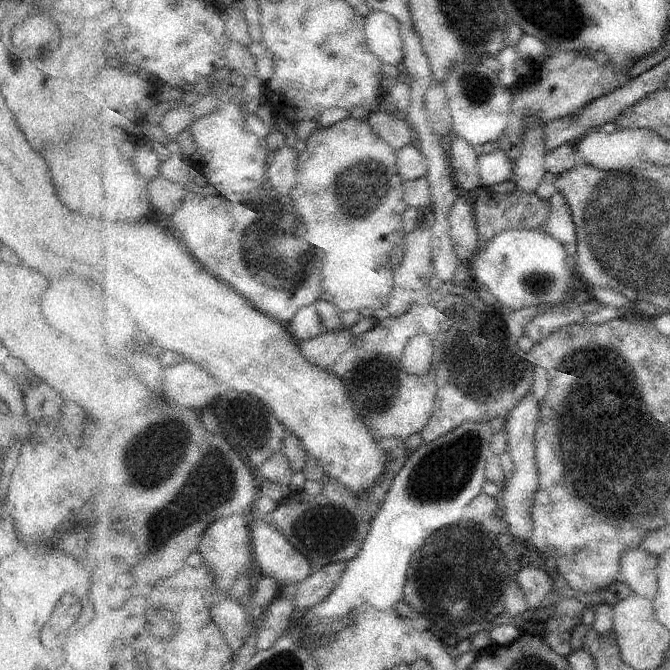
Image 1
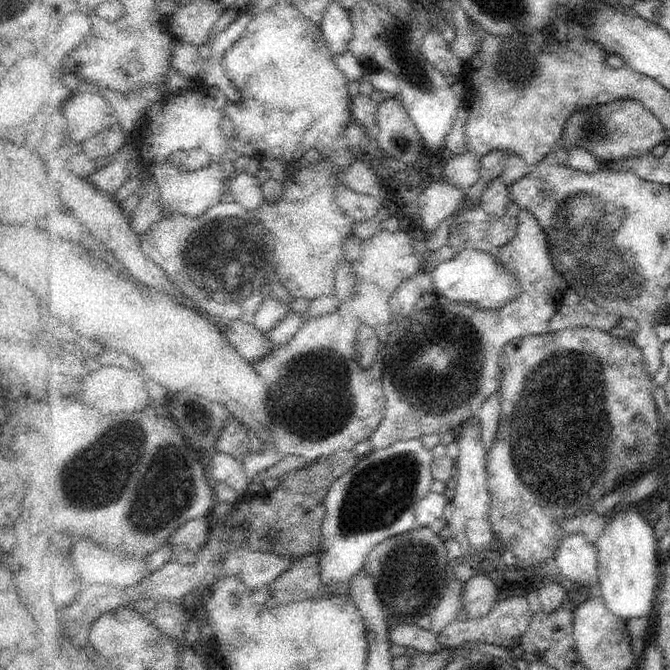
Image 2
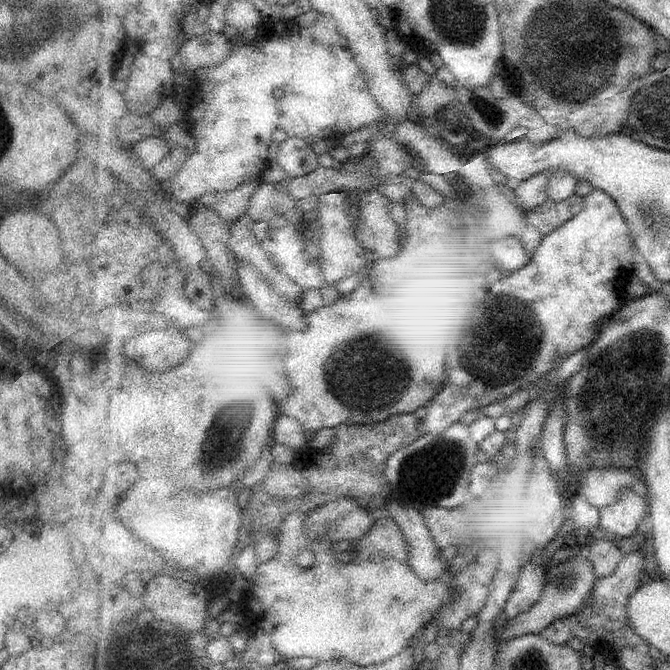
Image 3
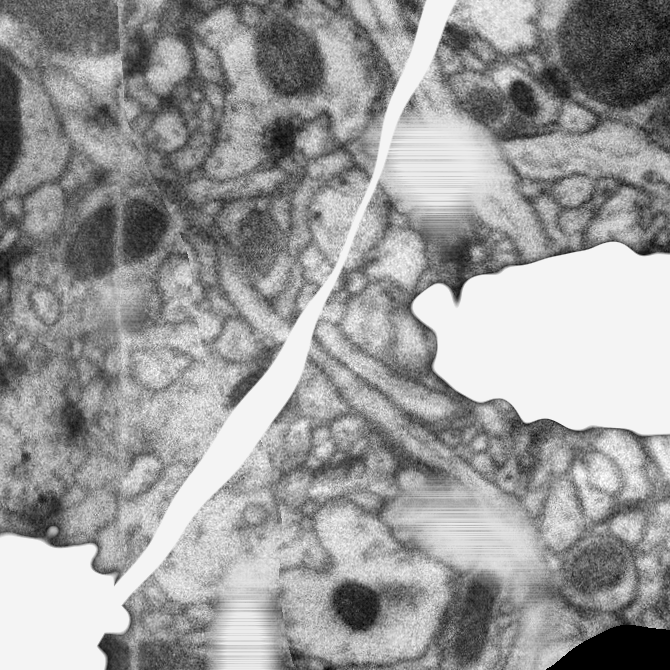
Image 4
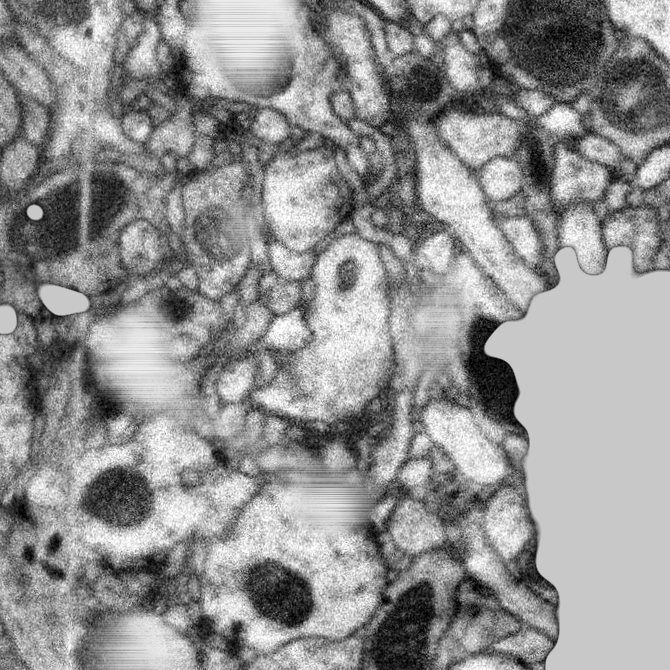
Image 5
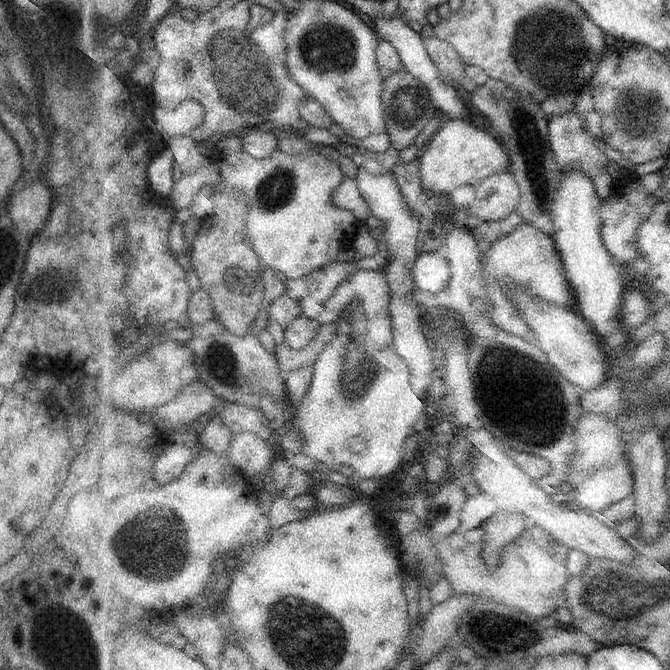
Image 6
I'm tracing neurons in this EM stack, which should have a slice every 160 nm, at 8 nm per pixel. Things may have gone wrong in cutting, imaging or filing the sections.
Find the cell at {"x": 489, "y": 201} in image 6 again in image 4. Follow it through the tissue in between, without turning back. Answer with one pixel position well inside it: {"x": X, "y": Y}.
{"x": 576, "y": 191}

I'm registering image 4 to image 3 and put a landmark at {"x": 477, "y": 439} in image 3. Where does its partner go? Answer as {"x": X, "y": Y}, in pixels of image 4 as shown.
{"x": 497, "y": 435}

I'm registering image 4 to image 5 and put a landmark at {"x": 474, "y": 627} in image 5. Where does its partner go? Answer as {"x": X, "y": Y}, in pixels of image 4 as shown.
{"x": 531, "y": 634}

